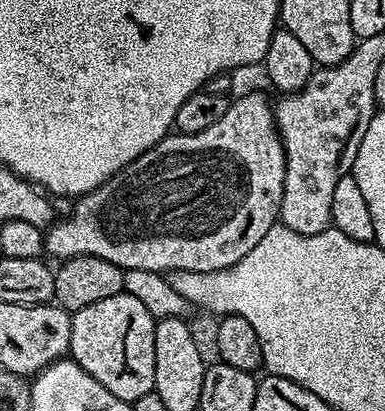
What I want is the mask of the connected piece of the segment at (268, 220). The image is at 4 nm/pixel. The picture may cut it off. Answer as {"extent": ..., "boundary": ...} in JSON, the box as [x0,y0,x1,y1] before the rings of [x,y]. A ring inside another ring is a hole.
{"extent":[44,94,286,276],"boundary":[[[244,94],[237,102],[229,101],[226,112],[222,112],[222,117],[214,120],[214,124],[210,124],[210,128],[202,128],[202,132],[193,134],[169,133],[168,137],[158,144],[154,144],[154,148],[150,148],[142,156],[138,156],[138,160],[134,160],[118,173],[111,174],[109,178],[105,178],[103,184],[95,186],[88,194],[77,197],[72,215],[62,219],[61,222],[53,221],[47,227],[44,235],[44,249],[49,255],[52,253],[56,260],[73,258],[79,254],[98,256],[102,260],[110,260],[110,264],[119,266],[125,272],[149,270],[152,274],[164,276],[170,270],[185,270],[186,272],[225,270],[238,264],[238,260],[242,260],[242,256],[246,256],[246,252],[250,252],[250,248],[254,248],[254,244],[258,244],[258,240],[262,240],[262,236],[266,236],[266,232],[270,232],[270,228],[277,225],[285,180],[286,156],[280,134],[276,131],[273,103],[271,101],[268,103],[268,98],[264,94]]]}

